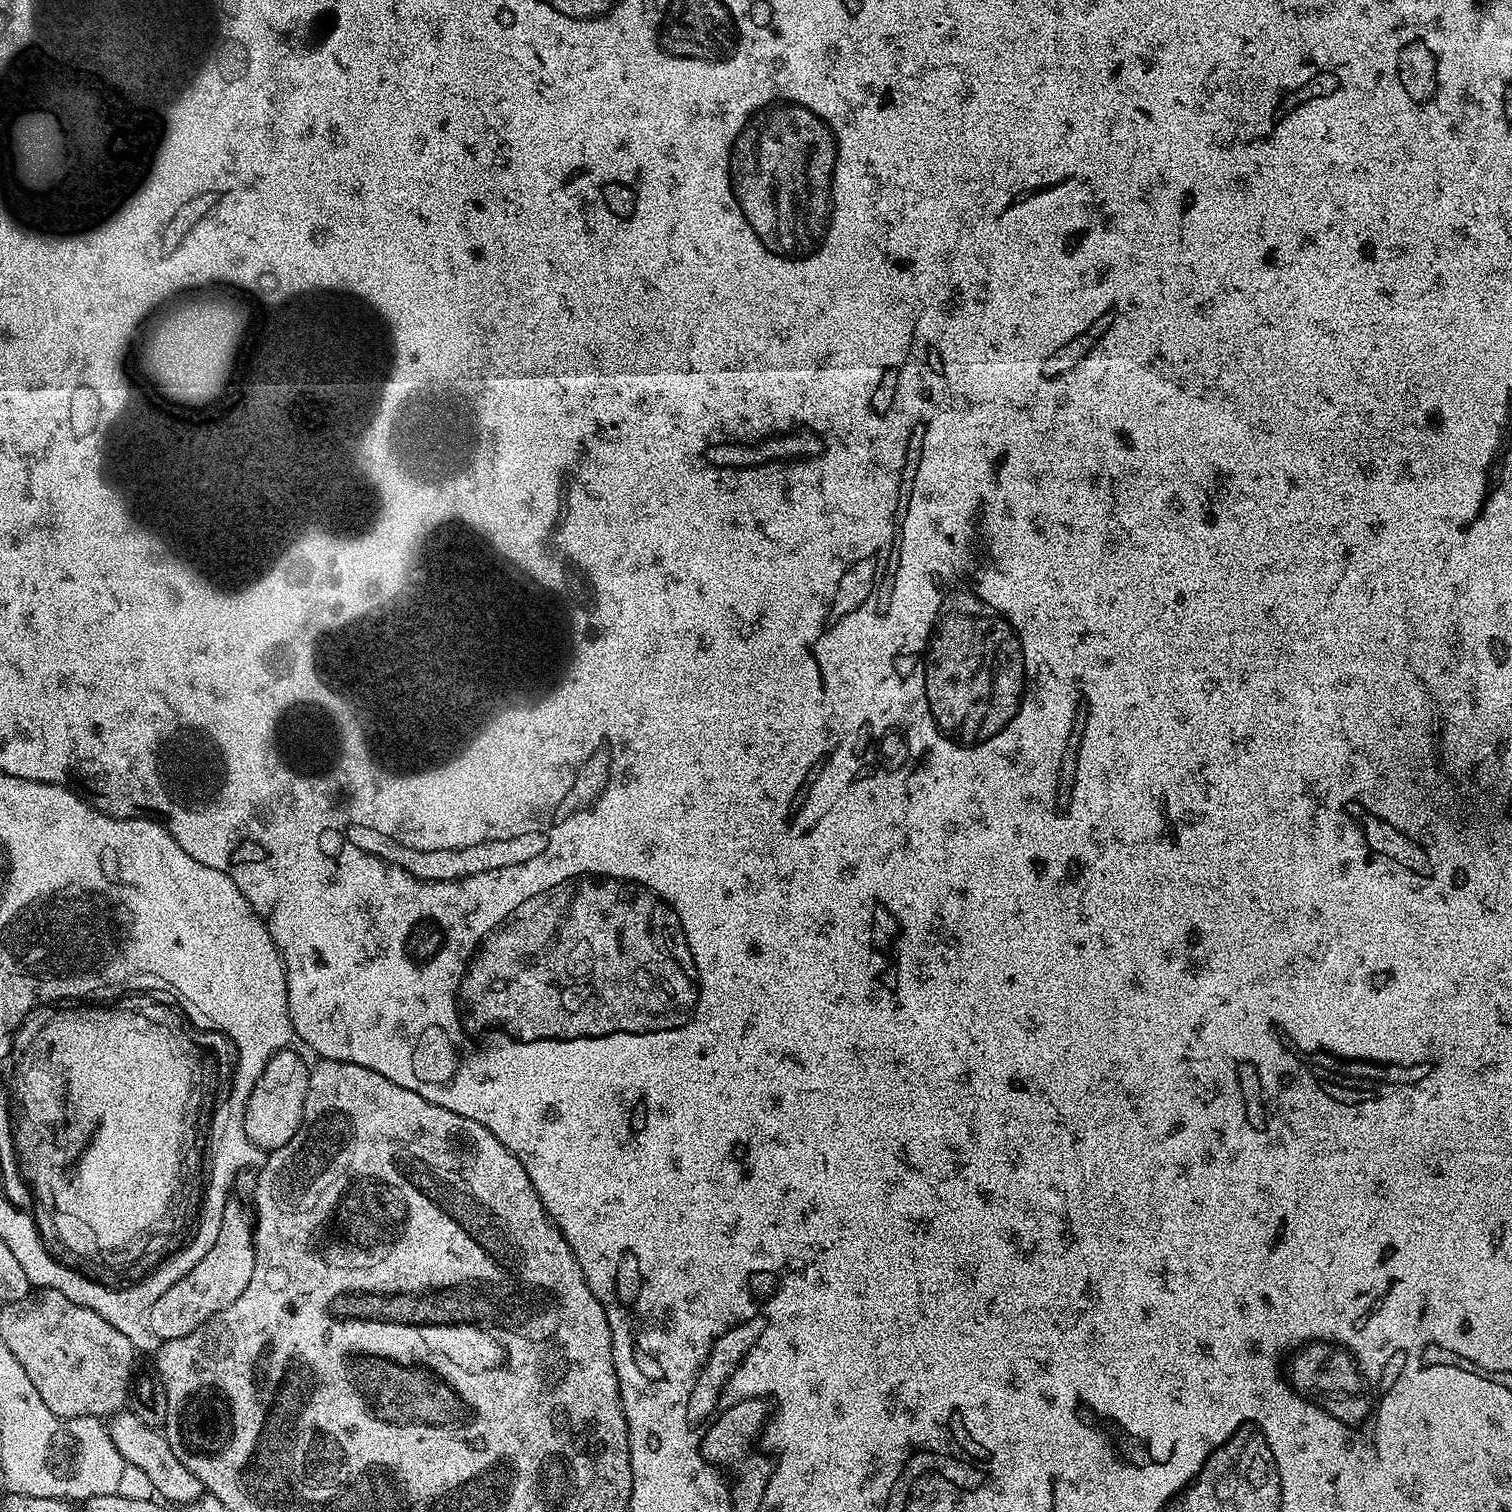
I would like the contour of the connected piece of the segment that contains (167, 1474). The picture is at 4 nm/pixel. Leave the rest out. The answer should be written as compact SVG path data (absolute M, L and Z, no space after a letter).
M130 1410L115 1413L107 1421L107 1425L110 1438L114 1442L114 1446L118 1446L118 1454L122 1454L124 1463L146 1470L146 1475L150 1477L150 1483L154 1485L157 1497L163 1498L173 1505L176 1503L187 1506L205 1495L202 1482L198 1482L198 1478L194 1478L194 1474L190 1474L190 1470L186 1470L186 1466L182 1466L182 1462L178 1462L178 1454L174 1454L174 1450L170 1450L170 1442L161 1429L146 1426L146 1422L141 1422Z

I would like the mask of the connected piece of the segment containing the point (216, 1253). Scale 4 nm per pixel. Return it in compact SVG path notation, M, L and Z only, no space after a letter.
M229 1198L226 1206L222 1210L222 1230L218 1230L218 1242L214 1242L214 1247L154 1306L150 1306L148 1315L148 1325L150 1330L162 1342L173 1340L174 1338L186 1338L186 1334L194 1334L198 1326L202 1326L218 1310L226 1310L234 1298L250 1286L250 1278L254 1275L254 1258L256 1257L256 1237L254 1235L254 1216L242 1201L237 1198Z

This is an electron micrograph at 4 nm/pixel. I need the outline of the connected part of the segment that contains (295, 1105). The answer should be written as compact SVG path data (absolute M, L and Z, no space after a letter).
M293 1047L283 1048L271 1056L247 1100L244 1125L252 1144L265 1152L280 1149L299 1130L304 1119L309 1071L303 1055Z

